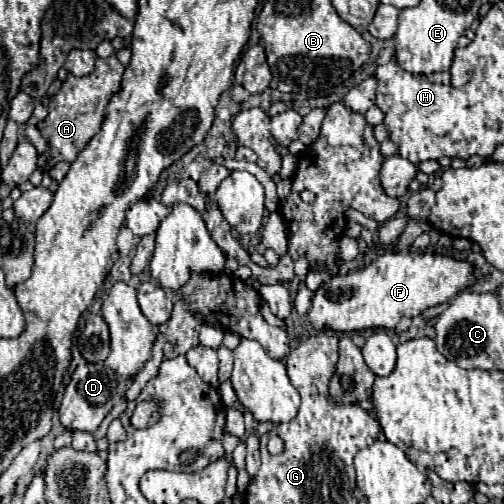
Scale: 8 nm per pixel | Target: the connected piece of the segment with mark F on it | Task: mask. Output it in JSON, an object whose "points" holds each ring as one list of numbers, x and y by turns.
{"points":[[424,251,384,253,368,267,346,275,336,275,330,283,324,283,314,293,308,319,314,329,330,327,340,333,394,329,400,317,416,317,428,307,446,303,470,283,474,283,474,273,472,265,466,261]]}

